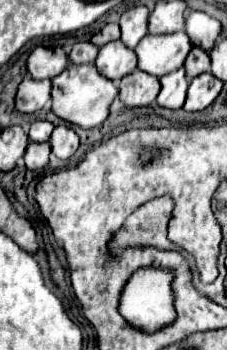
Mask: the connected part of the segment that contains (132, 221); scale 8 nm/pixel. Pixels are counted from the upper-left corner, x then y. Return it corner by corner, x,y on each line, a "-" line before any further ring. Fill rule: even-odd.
157,197
143,207
139,207
119,229
115,239
111,241
113,251
119,251
121,247
127,245
159,245
167,249
177,249
171,247
167,241
167,223
169,215
173,211
173,199

